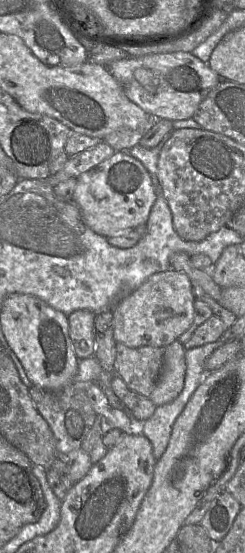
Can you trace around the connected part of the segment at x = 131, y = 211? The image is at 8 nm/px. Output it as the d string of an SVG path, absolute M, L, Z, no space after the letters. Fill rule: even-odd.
M115 151L111 157L77 178L73 202L79 207L84 223L95 233L108 238L144 227L157 196L158 191L144 165L128 151Z

